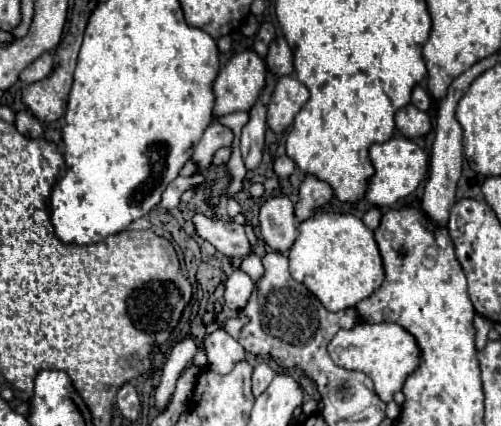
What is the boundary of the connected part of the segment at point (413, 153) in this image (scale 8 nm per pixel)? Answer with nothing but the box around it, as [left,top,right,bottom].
[364,135,428,208]

